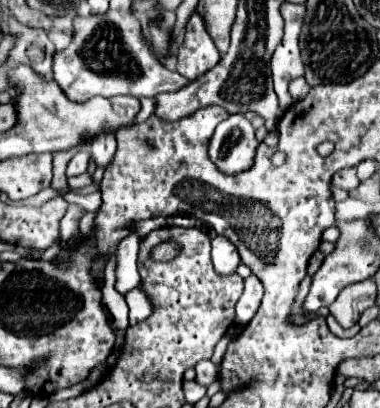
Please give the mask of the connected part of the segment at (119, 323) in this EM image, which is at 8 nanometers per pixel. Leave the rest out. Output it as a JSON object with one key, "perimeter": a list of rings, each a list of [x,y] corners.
{"perimeter":[[[112,256],[106,262],[104,286],[102,286],[102,302],[104,302],[106,310],[112,316],[114,328],[122,334],[128,328],[128,306],[126,306],[124,296],[120,292],[116,292],[114,284],[116,284],[116,256]]]}

